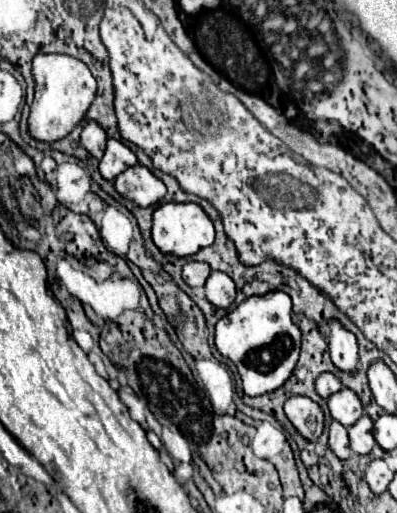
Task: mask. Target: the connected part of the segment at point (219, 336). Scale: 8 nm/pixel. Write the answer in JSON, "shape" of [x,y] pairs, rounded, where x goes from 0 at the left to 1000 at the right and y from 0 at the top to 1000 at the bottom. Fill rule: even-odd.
{"shape":[[[698,565],[673,577],[632,577],[547,628],[542,674],[562,698],[577,698],[612,741],[622,772],[657,772],[698,760],[733,733],[758,678],[758,647],[738,628],[733,581]]]}

